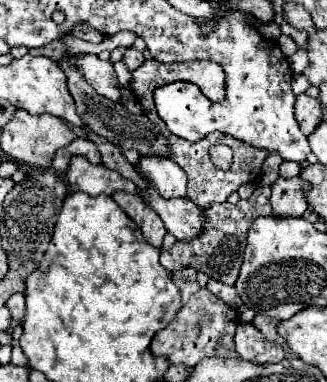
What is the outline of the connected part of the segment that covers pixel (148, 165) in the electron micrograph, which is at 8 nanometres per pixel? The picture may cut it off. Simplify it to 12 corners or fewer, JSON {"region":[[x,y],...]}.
{"region":[[141,158],[163,198],[185,198],[187,176],[167,158]]}

